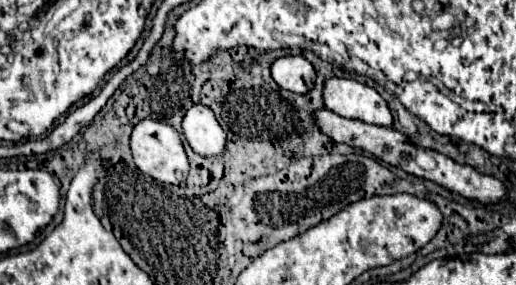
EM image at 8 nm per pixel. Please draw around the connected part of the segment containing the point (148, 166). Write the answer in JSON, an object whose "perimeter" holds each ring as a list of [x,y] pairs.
{"perimeter":[[[150,119],[140,121],[132,131],[130,147],[132,147],[134,163],[144,175],[156,179],[158,183],[166,183],[166,185],[178,185],[178,183],[186,181],[188,171],[190,171],[188,157],[184,153],[180,135],[172,125],[162,123],[162,121],[150,121]]]}

